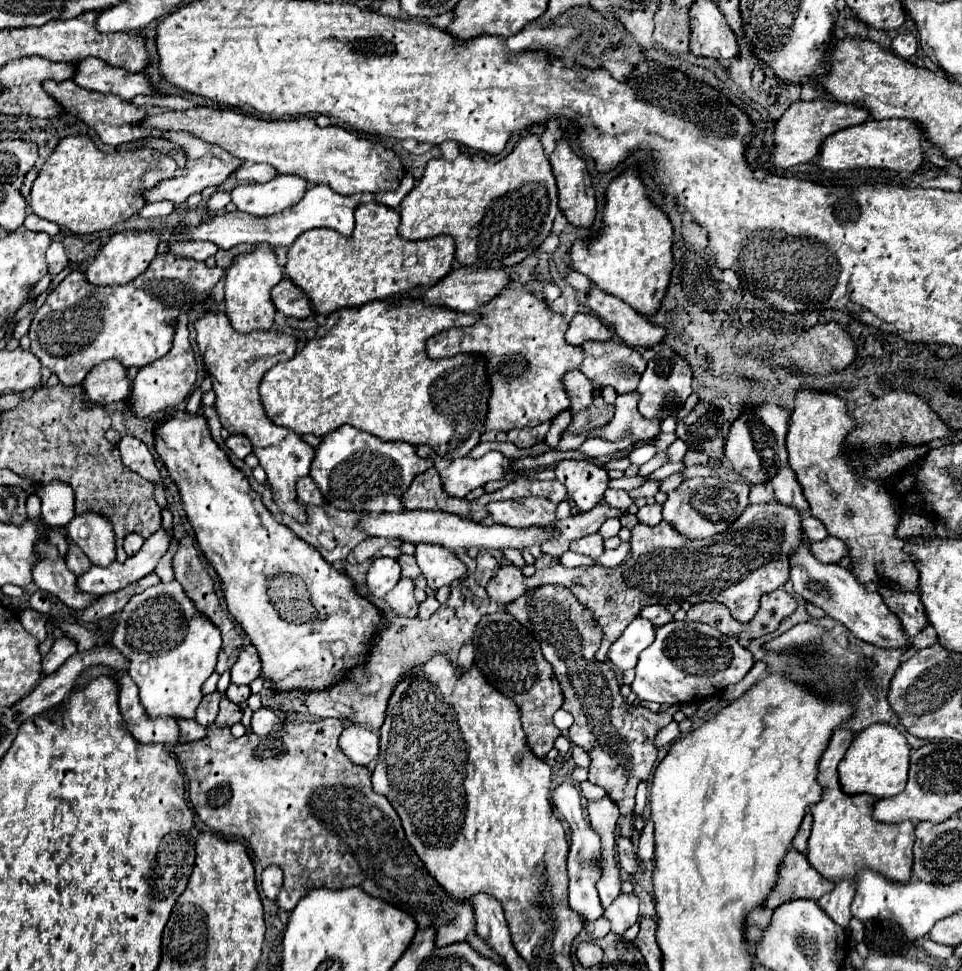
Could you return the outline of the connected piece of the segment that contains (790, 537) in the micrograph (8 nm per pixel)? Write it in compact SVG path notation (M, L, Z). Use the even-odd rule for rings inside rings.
M750 504L732 528L722 536L714 536L714 540L684 540L666 522L658 526L638 522L632 528L630 554L614 568L604 568L600 564L566 568L554 562L548 570L536 570L532 578L524 578L516 566L502 566L488 582L486 592L488 598L504 610L538 586L562 584L592 612L594 622L600 626L604 636L596 660L604 662L610 644L638 616L640 608L650 604L666 606L672 602L696 604L712 600L726 604L738 622L750 622L758 610L760 596L784 586L790 578L788 554L798 546L800 538L798 512L782 504Z

